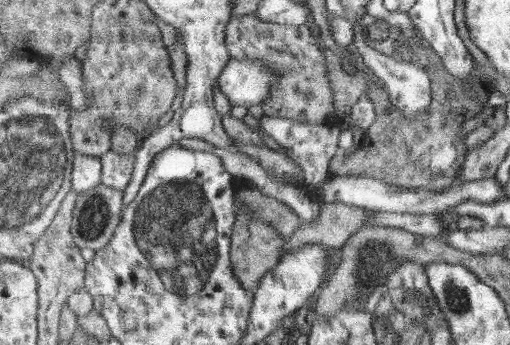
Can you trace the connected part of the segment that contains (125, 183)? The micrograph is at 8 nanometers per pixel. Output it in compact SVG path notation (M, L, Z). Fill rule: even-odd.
M113 150L101 160L103 165L103 184L125 192L130 186L136 168L136 154L120 155Z

